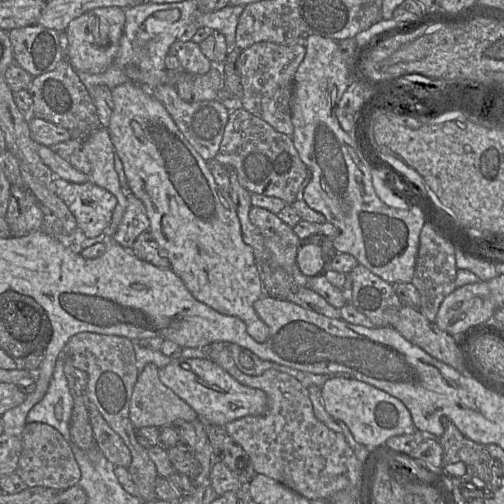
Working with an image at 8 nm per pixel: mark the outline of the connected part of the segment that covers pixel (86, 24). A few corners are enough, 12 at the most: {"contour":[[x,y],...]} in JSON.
{"contour":[[95,8],[65,33],[74,70],[100,74],[119,50],[125,9]]}

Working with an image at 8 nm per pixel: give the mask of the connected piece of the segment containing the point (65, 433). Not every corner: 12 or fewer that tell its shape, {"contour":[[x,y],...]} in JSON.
{"contour":[[61,355],[26,423],[45,423],[70,441],[74,399]]}

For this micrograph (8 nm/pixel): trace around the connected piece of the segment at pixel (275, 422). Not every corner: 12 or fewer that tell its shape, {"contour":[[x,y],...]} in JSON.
{"contour":[[229,342],[202,348],[267,395],[226,424],[256,473],[309,500],[360,483],[343,434],[308,388],[275,369],[243,373]]}

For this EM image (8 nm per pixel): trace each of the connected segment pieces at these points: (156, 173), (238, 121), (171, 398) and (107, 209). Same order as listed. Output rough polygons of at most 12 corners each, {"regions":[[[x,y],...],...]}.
{"regions":[[[128,81],[107,128],[194,298],[256,341],[264,286],[229,193]],[[240,106],[215,159],[250,193],[295,201],[291,137]],[[147,364],[130,403],[136,430],[194,422],[196,411]],[[55,177],[81,237],[109,227],[117,198],[91,180]]]}

